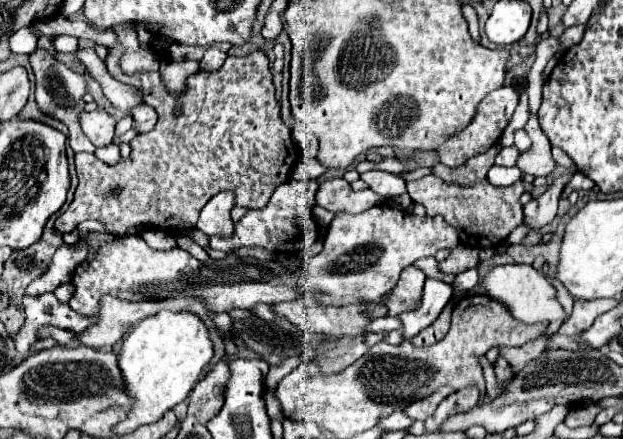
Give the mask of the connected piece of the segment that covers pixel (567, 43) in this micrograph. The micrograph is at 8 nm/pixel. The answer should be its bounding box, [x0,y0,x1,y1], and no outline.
[559,25,585,51]

